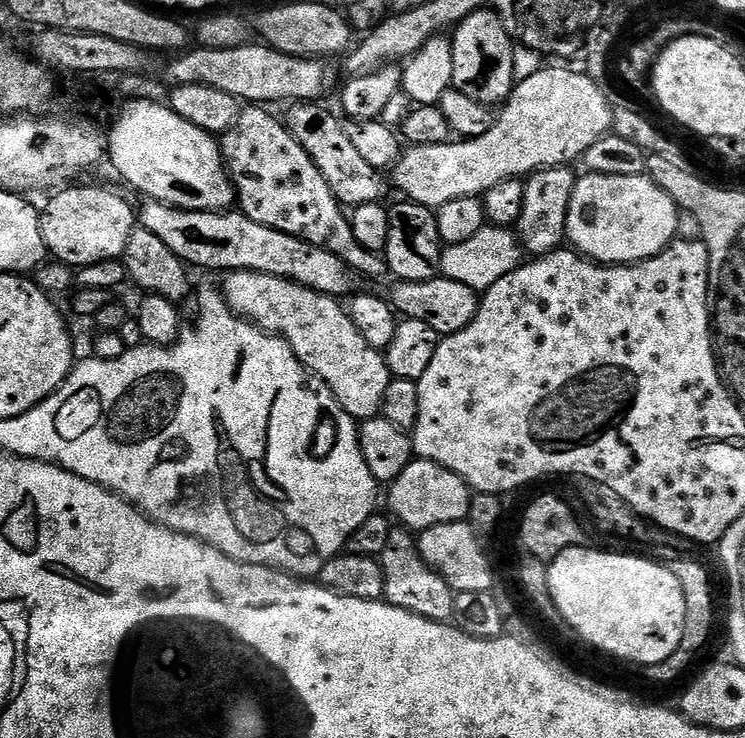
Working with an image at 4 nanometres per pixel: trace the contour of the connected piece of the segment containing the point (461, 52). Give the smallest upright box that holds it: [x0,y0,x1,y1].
[450,8,517,106]

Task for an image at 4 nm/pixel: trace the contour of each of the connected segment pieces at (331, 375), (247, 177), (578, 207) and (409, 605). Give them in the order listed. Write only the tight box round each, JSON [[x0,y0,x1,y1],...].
[[222,272,394,422],[218,106,393,285],[566,174,681,264],[378,526,457,622]]

